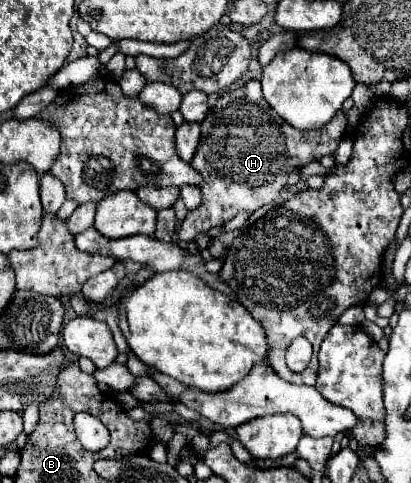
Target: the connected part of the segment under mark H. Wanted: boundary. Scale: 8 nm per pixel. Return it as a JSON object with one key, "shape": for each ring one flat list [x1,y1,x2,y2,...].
{"shape":[[249,80,245,86,225,92,201,122,201,142,191,164,203,176,203,204,187,214,177,230,179,238,193,242,199,232,223,226,237,212,255,212,271,204,297,166,335,154,345,124,345,114,339,110,331,122,319,130,295,130,265,102,259,80]]}

